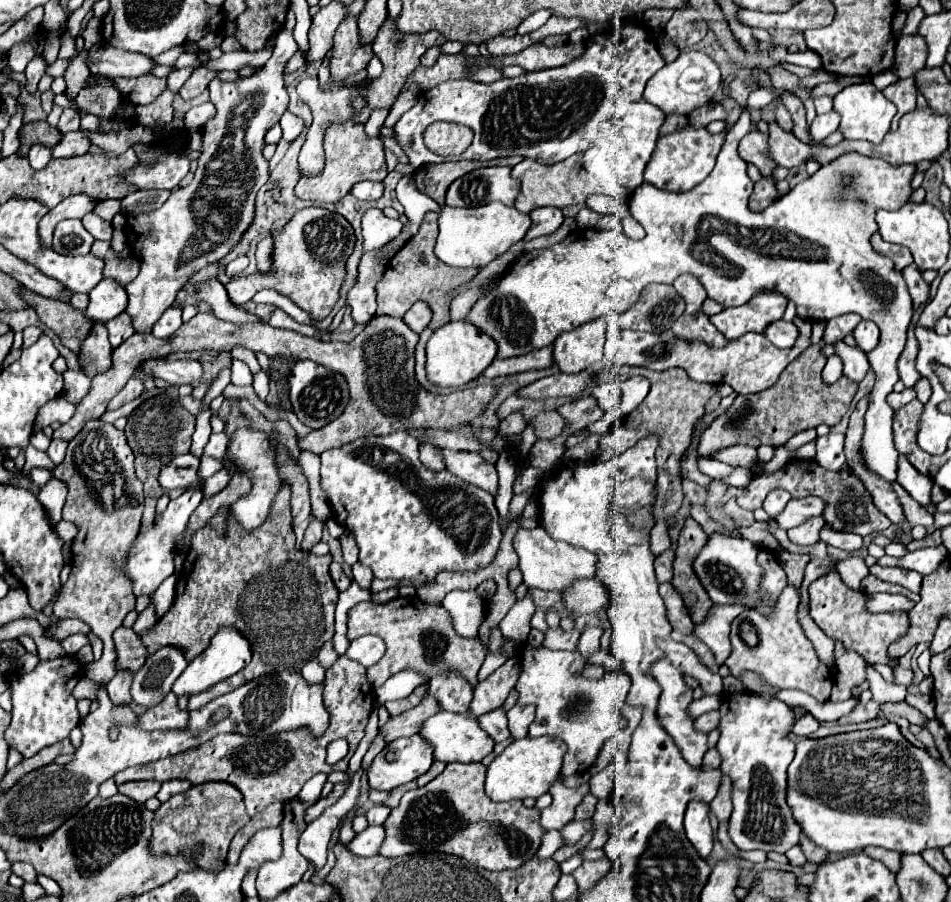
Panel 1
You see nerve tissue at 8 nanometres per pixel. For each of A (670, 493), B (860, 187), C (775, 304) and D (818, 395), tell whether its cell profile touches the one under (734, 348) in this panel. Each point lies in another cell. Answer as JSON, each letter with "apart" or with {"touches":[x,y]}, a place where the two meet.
{"A":{"touches":[682,370]},"B":{"touches":[805,317]},"C":{"touches":[745,334]},"D":{"touches":[778,377]}}

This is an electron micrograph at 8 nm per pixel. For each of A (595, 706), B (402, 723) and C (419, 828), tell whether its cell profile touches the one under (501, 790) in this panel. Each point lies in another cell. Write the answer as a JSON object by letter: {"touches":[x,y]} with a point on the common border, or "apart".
{"A":{"touches":[561,739]},"B":"apart","C":{"touches":[491,798]}}

